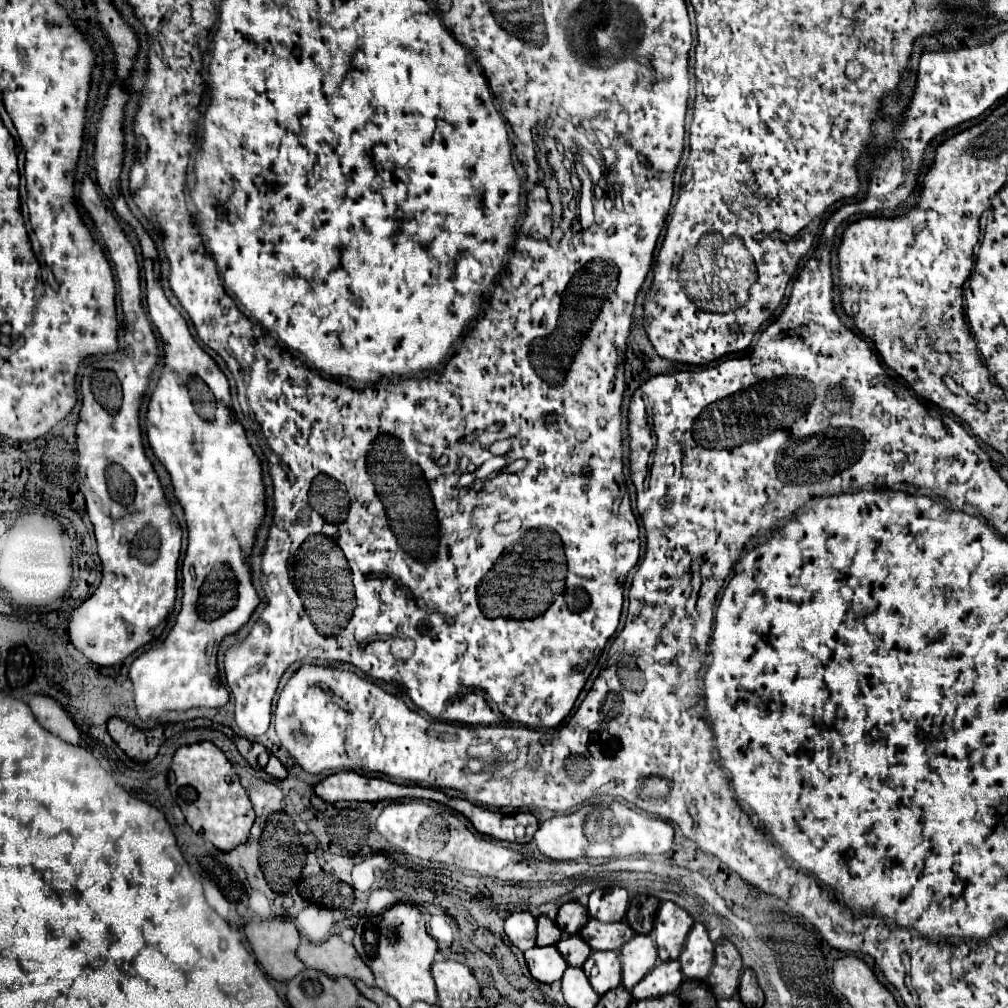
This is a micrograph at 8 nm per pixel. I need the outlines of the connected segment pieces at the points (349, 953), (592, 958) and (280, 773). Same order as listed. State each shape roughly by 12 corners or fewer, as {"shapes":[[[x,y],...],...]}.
{"shapes":[[[340,936],[296,954],[306,968],[374,986],[372,970]],[[592,950],[584,972],[602,996],[620,986],[616,952]],[[270,754],[270,762],[264,772],[274,778],[288,776],[286,768],[280,764],[274,754]]]}

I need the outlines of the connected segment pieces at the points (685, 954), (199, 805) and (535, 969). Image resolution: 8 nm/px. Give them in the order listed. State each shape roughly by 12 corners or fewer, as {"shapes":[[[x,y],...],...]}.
{"shapes":[[[696,922],[680,954],[682,974],[706,980],[714,944]],[[212,742],[178,748],[172,772],[196,802],[178,804],[224,852],[246,844],[256,814]],[[556,946],[524,952],[530,974],[544,984],[568,968]]]}

